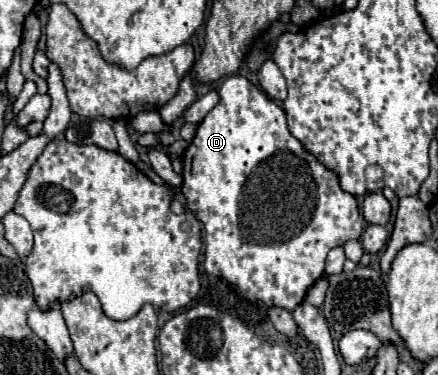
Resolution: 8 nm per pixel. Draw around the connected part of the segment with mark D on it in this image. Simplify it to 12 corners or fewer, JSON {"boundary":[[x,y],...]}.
{"boundary":[[242,76],[182,154],[204,268],[294,310],[358,202]]}

